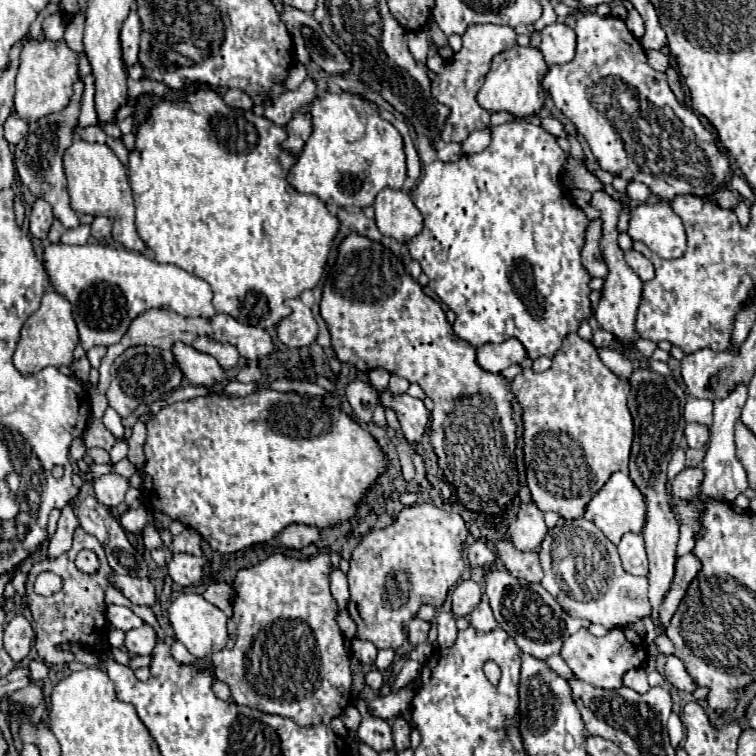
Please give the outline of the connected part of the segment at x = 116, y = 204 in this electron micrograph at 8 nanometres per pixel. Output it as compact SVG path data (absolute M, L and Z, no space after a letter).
M74 139L68 151L64 151L64 175L68 179L68 193L74 211L90 213L94 217L98 215L114 217L112 239L132 251L146 249L144 241L136 233L132 187L128 183L126 169L106 143L88 143L82 139Z

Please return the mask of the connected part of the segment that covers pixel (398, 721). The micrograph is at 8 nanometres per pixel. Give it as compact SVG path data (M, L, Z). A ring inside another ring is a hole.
M396 717L394 723L392 723L392 737L394 737L394 745L396 745L396 751L404 751L410 747L410 723L402 717Z

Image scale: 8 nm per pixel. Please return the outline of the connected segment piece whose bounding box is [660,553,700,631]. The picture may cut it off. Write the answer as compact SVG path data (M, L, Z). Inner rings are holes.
M688 553L684 557L680 557L676 561L676 575L674 575L674 581L672 581L672 587L666 595L666 599L662 601L662 607L660 607L660 621L662 621L662 631L666 629L668 621L672 619L674 611L678 609L682 597L686 595L686 589L690 585L690 581L698 575L700 571L700 559L696 559L694 553Z

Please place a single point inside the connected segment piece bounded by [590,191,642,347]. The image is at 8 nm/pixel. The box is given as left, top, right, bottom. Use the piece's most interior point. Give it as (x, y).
(622, 291)

